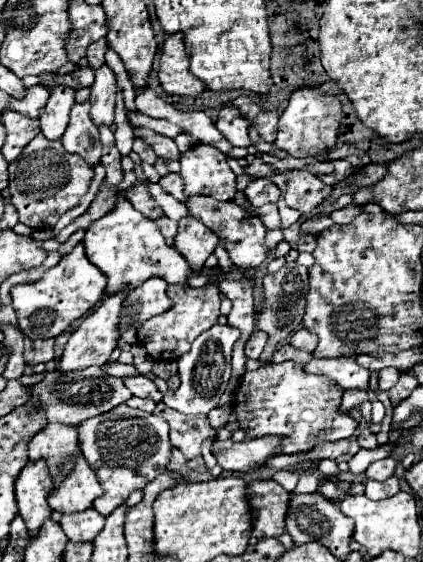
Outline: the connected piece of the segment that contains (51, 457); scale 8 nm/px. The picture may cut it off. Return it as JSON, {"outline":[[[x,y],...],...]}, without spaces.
{"outline":[[[48,425],[28,445],[30,461],[46,459],[54,485],[60,485],[74,469],[70,457],[78,457],[78,453],[78,431],[72,425]]]}

